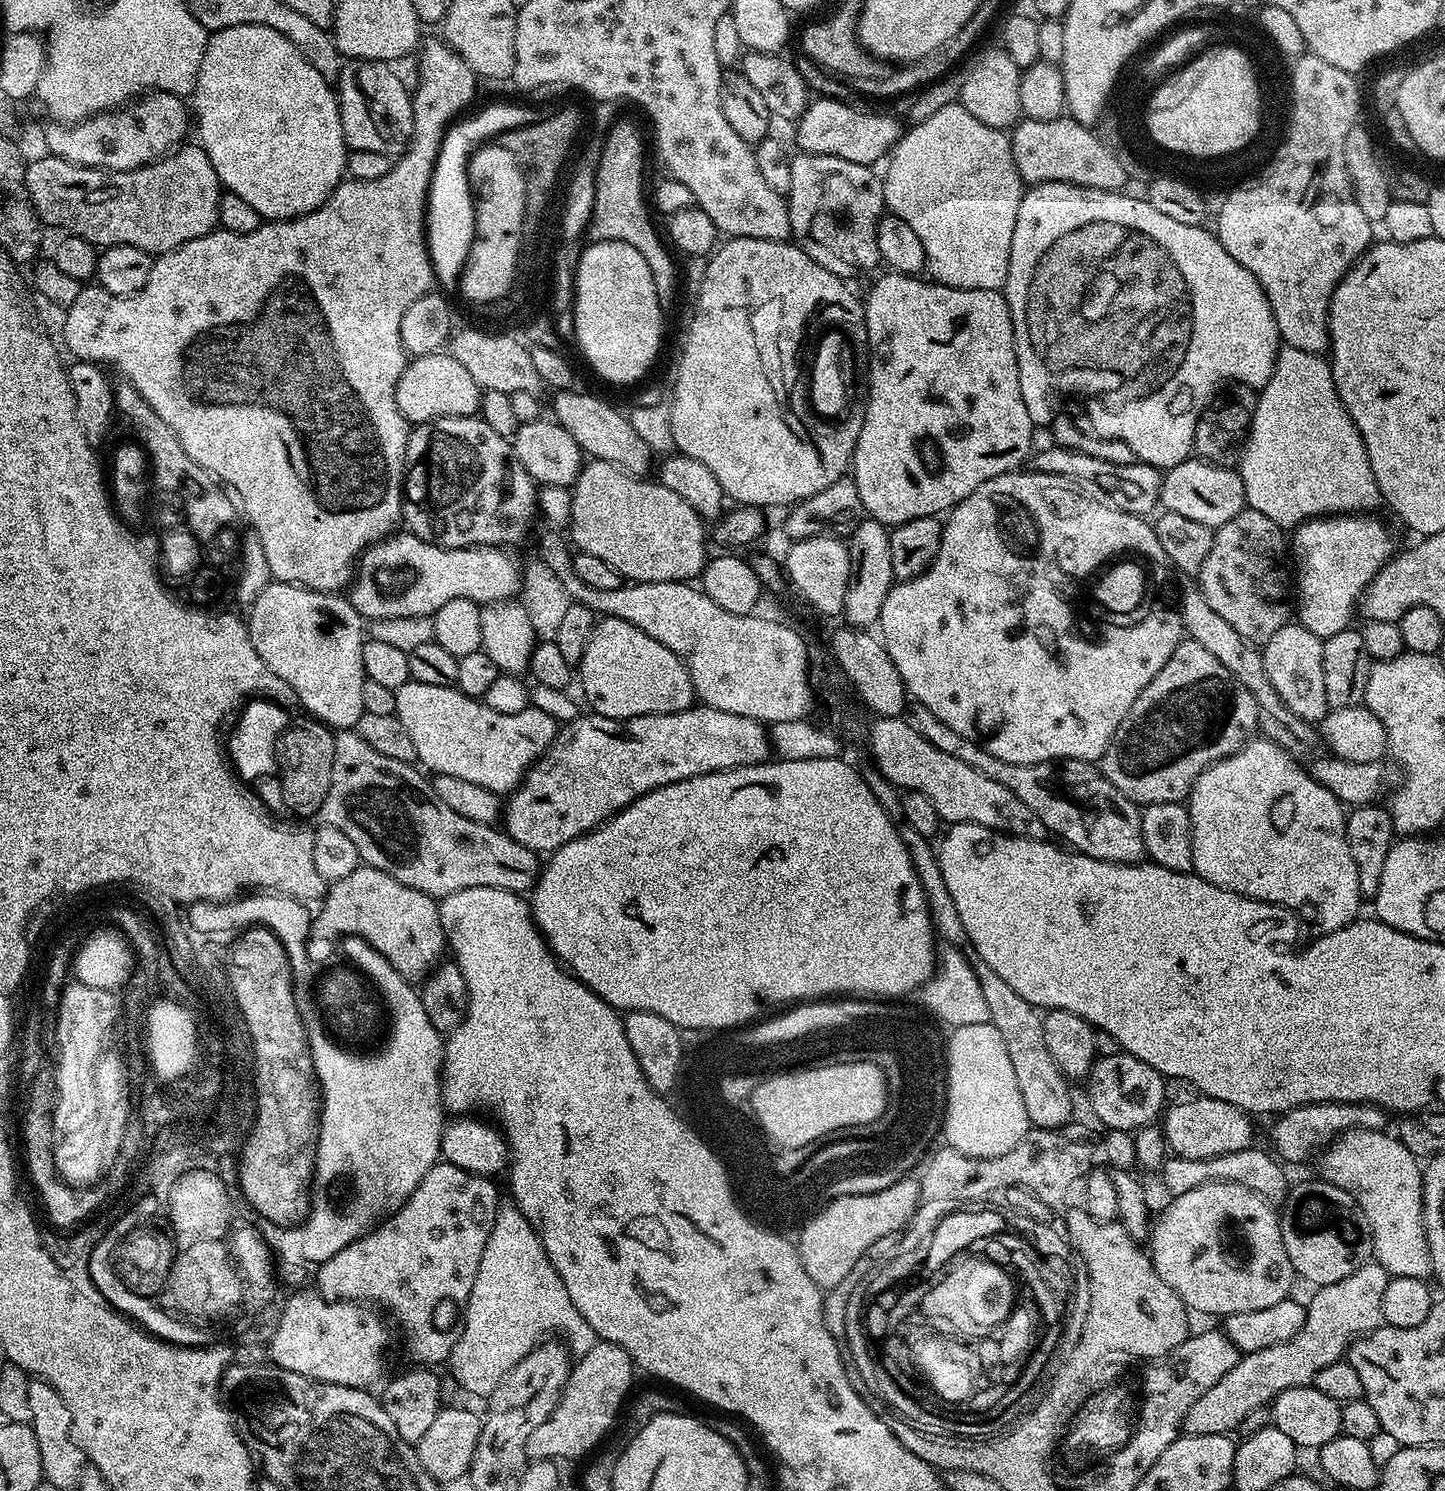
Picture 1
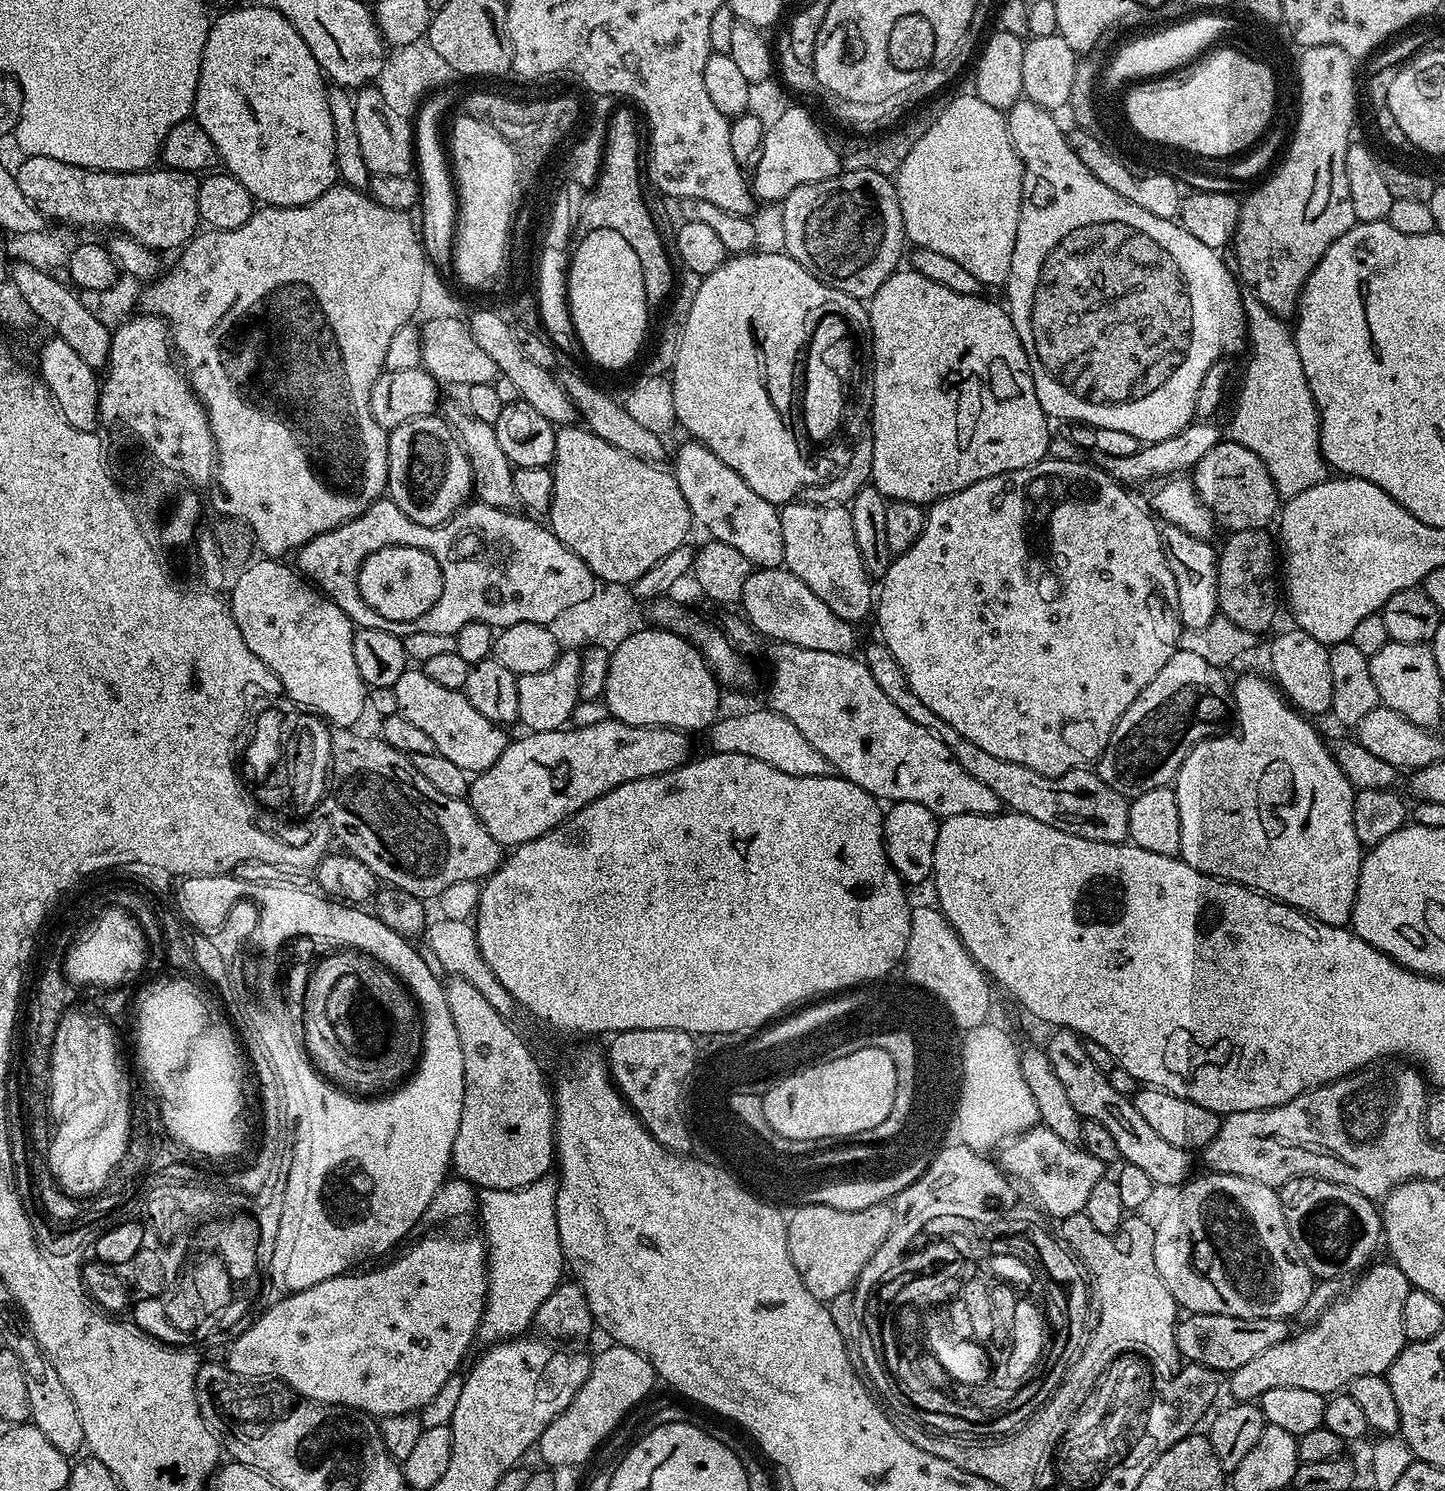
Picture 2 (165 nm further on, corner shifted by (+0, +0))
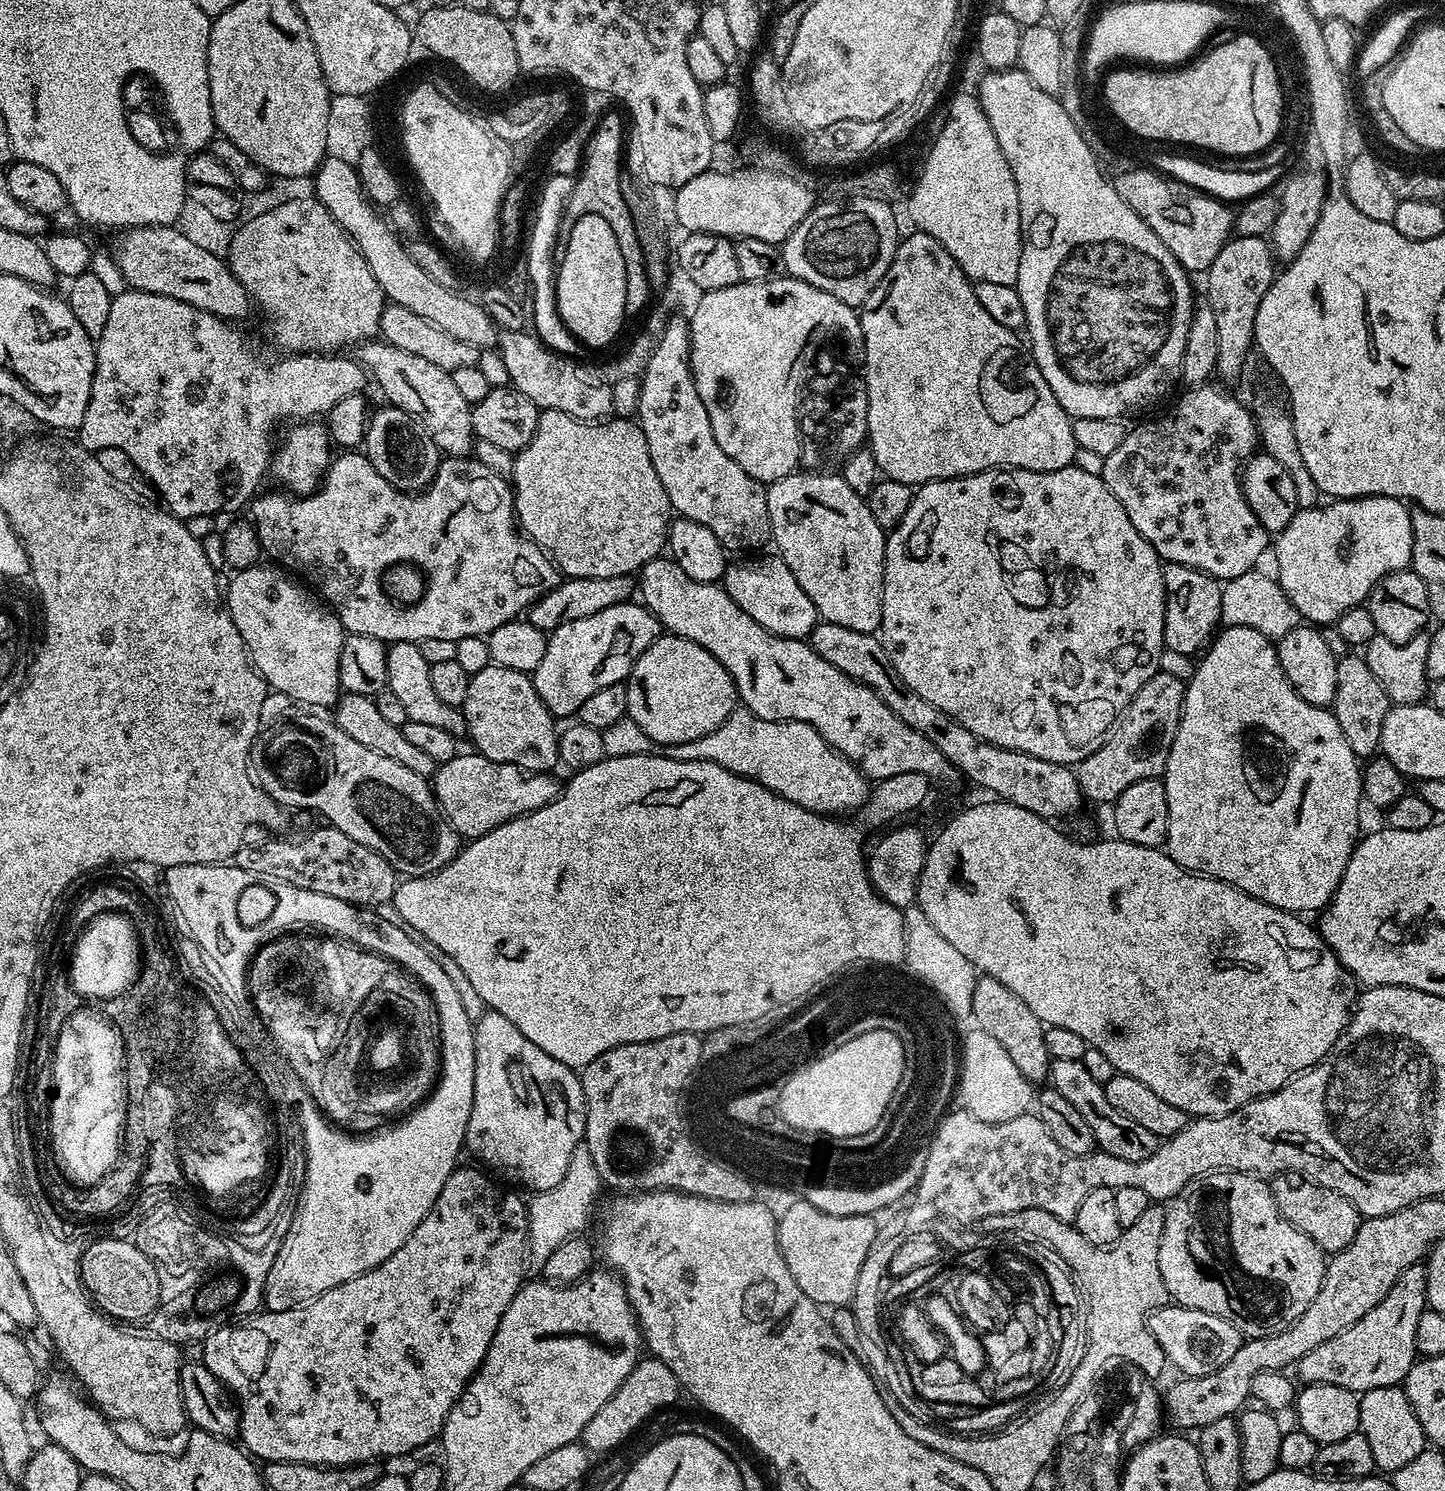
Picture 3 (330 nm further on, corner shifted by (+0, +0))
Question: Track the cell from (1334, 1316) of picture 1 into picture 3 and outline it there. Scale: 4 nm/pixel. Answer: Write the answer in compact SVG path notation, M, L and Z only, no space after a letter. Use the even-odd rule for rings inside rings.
M1423 1263L1410 1266L1390 1286L1390 1294L1370 1310L1354 1326L1342 1330L1330 1342L1310 1350L1301 1358L1298 1365L1301 1381L1304 1384L1329 1384L1342 1386L1346 1390L1363 1394L1378 1386L1400 1384L1408 1371L1418 1359L1414 1346L1414 1334L1418 1327L1418 1318L1422 1318L1427 1305L1426 1274L1427 1267Z

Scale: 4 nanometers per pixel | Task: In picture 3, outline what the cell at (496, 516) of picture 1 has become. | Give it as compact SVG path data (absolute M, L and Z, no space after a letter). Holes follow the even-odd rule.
M383 406L371 413L368 422L368 431L364 434L363 451L368 461L394 486L403 492L413 494L423 492L433 478L442 459L440 447L430 438L426 426L418 422L406 410L398 410L391 406Z

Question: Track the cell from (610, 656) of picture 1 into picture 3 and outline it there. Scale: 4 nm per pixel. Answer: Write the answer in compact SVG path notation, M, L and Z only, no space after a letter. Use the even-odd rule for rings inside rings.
M661 634L634 662L632 673L626 681L628 685L628 715L627 719L638 722L642 731L658 746L666 744L681 744L694 742L698 738L708 736L738 707L736 687L722 662L710 654L710 650L702 650L698 642L690 642L681 636Z

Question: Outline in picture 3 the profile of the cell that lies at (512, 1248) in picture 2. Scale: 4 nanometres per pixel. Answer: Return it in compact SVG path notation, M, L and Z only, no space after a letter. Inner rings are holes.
M581 1142L574 1150L574 1158L570 1158L570 1166L566 1170L566 1178L556 1188L545 1192L537 1192L527 1201L528 1205L528 1256L542 1266L558 1246L571 1236L583 1233L584 1227L592 1220L592 1207L600 1196L602 1181L598 1174L598 1166L594 1166L594 1157L590 1155L590 1146Z

